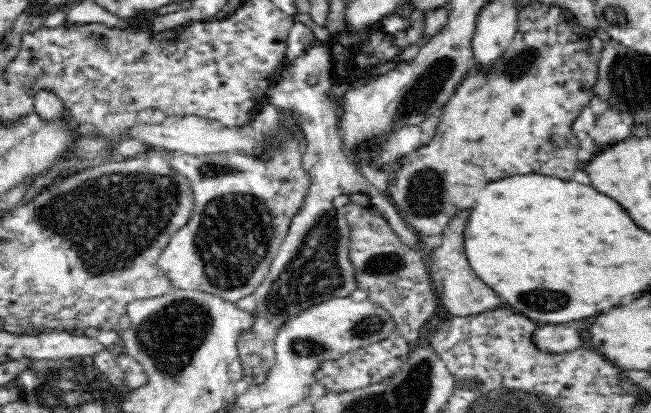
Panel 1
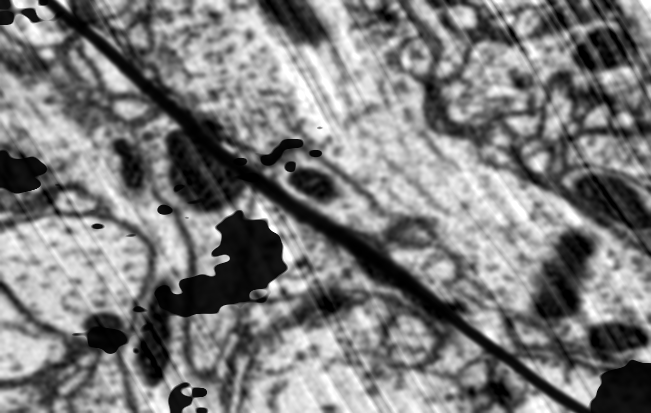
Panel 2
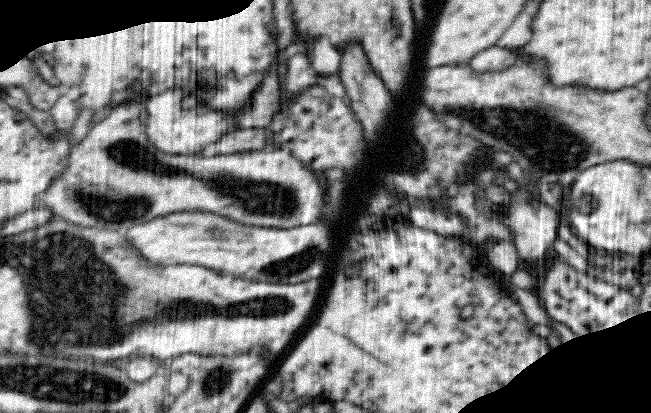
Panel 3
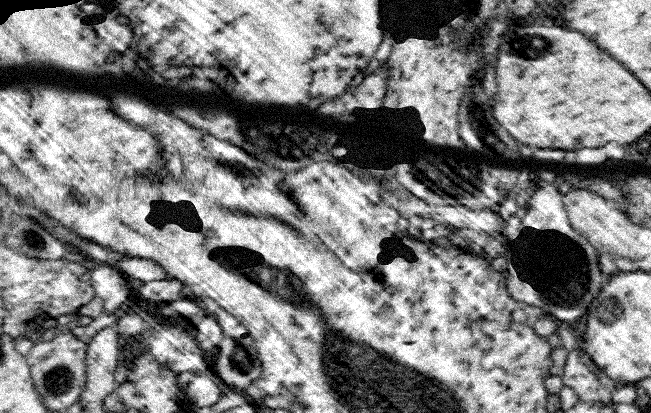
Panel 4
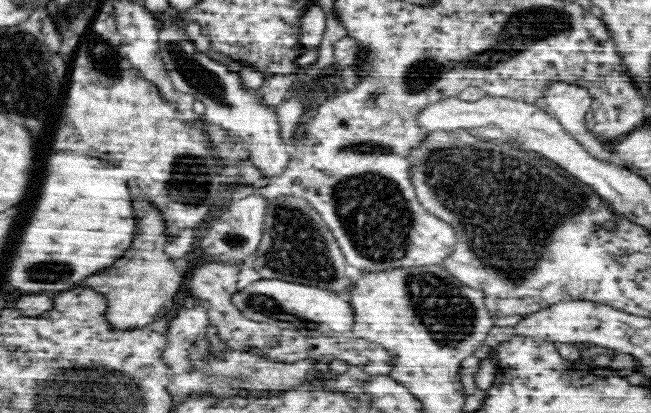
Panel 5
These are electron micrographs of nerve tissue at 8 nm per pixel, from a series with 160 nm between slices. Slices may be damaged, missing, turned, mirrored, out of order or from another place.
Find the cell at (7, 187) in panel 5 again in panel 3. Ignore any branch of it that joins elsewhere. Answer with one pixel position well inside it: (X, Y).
(609, 41)

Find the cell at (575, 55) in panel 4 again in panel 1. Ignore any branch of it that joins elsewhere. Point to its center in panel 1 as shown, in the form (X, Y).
(557, 251)

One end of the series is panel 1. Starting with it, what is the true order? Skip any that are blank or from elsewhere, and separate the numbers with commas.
1, 5, 3, 2, 4

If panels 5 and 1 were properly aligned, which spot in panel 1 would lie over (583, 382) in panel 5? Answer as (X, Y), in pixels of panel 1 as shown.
(37, 398)

